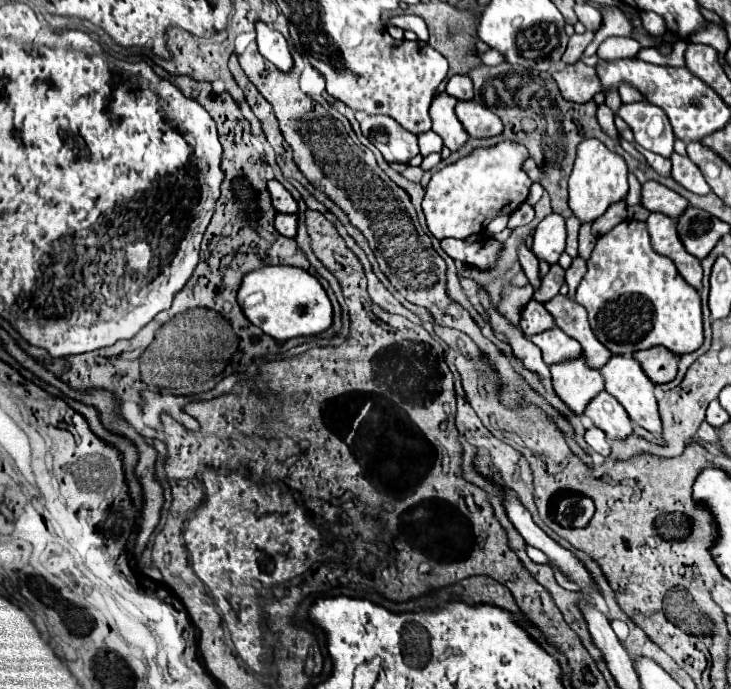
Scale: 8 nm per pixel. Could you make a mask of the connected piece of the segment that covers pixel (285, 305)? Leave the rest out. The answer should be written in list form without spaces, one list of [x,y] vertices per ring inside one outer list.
[[[260,267],[242,277],[238,305],[246,319],[266,335],[286,341],[298,335],[314,335],[332,325],[332,303],[316,277],[298,267]]]

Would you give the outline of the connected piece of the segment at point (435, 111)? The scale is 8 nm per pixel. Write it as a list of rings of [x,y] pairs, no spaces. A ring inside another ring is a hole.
[[[442,93],[434,97],[432,107],[430,107],[432,131],[436,131],[444,139],[444,145],[450,151],[458,151],[468,141],[468,133],[454,113],[456,103],[458,101],[454,101],[454,97]]]

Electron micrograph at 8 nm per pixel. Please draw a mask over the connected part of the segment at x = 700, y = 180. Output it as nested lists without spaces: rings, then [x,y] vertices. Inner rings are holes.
[[[674,155],[670,157],[670,161],[672,161],[672,177],[684,187],[684,189],[688,189],[688,191],[696,191],[696,193],[700,193],[700,195],[704,195],[704,193],[708,193],[710,189],[708,189],[708,183],[704,181],[704,177],[702,177],[702,173],[700,173],[700,169],[688,159],[688,157],[680,157],[680,155]]]

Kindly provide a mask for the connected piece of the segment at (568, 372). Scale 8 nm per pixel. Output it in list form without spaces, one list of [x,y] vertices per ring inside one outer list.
[[[578,357],[578,361],[566,361],[564,365],[552,365],[550,373],[556,395],[576,415],[582,415],[588,403],[604,389],[600,371],[586,369],[586,365],[582,365],[582,357]]]

